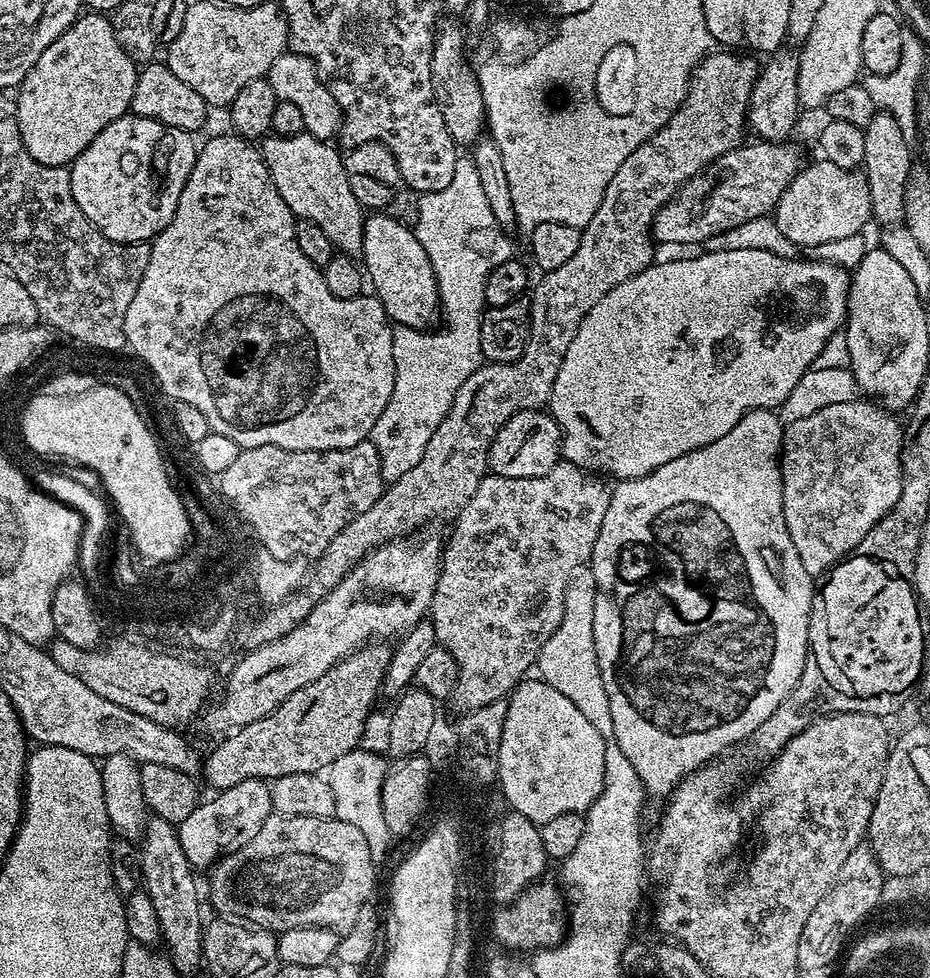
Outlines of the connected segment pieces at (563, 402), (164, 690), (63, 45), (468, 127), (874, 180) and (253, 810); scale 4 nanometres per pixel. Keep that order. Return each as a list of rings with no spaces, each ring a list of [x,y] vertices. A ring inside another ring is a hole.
[[[770,250],[701,252],[697,260],[688,256],[685,260],[664,260],[661,264],[660,261],[654,262],[642,270],[642,274],[626,278],[622,286],[614,286],[614,290],[610,290],[606,298],[594,302],[590,314],[582,318],[578,334],[574,334],[574,342],[566,346],[562,367],[558,369],[558,378],[554,378],[547,402],[550,415],[560,427],[560,446],[567,463],[586,468],[593,474],[609,472],[616,476],[617,481],[633,480],[658,470],[658,466],[666,466],[666,462],[674,462],[674,458],[682,458],[682,454],[690,454],[695,448],[718,442],[718,438],[722,438],[722,434],[730,434],[730,430],[734,430],[734,426],[738,426],[740,419],[748,412],[759,408],[779,409],[780,404],[786,402],[790,390],[798,386],[798,378],[802,378],[802,374],[812,367],[814,358],[822,354],[822,346],[826,346],[829,338],[843,329],[848,319],[850,272],[847,268],[811,258],[780,258],[778,254],[770,254]]]
[[[56,638],[51,641],[50,655],[54,662],[58,662],[58,666],[62,666],[62,670],[66,670],[66,674],[74,674],[79,681],[86,683],[107,701],[136,714],[145,715],[146,718],[160,723],[162,727],[180,730],[183,729],[183,724],[188,724],[195,716],[197,719],[201,715],[209,699],[208,691],[212,688],[212,676],[202,665],[195,664],[192,660],[183,660],[180,656],[171,656],[168,652],[155,652],[152,648],[143,648],[140,644],[134,645],[133,648],[103,648],[79,648]]]
[[[88,12],[77,16],[60,37],[42,50],[42,58],[34,62],[14,96],[18,130],[30,158],[51,168],[71,165],[78,154],[82,154],[82,150],[86,150],[86,146],[90,146],[90,142],[94,142],[94,138],[98,138],[106,126],[110,126],[110,122],[131,109],[137,71],[136,61],[128,57],[122,46],[118,46],[118,38],[107,15]]]
[[[447,22],[441,23],[436,33],[436,41],[434,42],[434,46],[432,47],[432,57],[430,58],[430,82],[434,86],[434,94],[436,95],[436,101],[438,102],[438,106],[442,110],[442,118],[446,122],[446,130],[450,130],[452,139],[456,141],[457,145],[464,146],[465,144],[465,146],[471,146],[475,144],[477,140],[481,139],[481,137],[483,137],[486,132],[486,113],[484,110],[484,95],[482,94],[482,90],[480,89],[480,77],[474,71],[474,68],[471,68],[471,66],[468,65],[468,56],[466,53],[464,53],[465,33],[462,31],[462,28],[461,28],[462,33],[460,33],[460,28],[458,25],[456,25],[456,22],[448,23],[452,24],[447,24]]]
[[[877,111],[874,118],[865,126],[865,156],[862,173],[868,180],[869,194],[872,202],[872,216],[875,223],[896,224],[904,220],[906,190],[908,182],[914,175],[912,169],[912,148],[909,137],[905,136],[902,126],[889,112]]]
[[[263,780],[238,782],[238,786],[217,791],[213,796],[216,796],[213,800],[205,799],[197,804],[194,814],[178,825],[180,845],[196,870],[211,869],[223,856],[231,856],[246,846],[246,842],[250,842],[250,838],[262,830],[262,822],[273,815],[272,789]]]

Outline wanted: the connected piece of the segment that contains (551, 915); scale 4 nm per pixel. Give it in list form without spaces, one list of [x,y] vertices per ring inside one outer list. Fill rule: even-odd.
[[[537,882],[532,884],[529,888],[525,888],[512,903],[505,904],[495,909],[497,912],[492,916],[492,932],[496,935],[498,943],[505,944],[505,946],[508,947],[505,949],[515,950],[520,954],[532,954],[537,950],[555,948],[556,945],[560,944],[564,940],[564,937],[568,935],[570,927],[570,908],[566,903],[565,893],[562,891],[559,883],[556,883],[557,885],[544,883],[545,882]]]

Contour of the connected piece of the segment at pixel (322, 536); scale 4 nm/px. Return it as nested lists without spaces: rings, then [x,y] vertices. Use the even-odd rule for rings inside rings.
[[[371,439],[358,442],[358,446],[350,446],[349,448],[339,448],[338,450],[286,450],[282,446],[254,446],[253,448],[245,448],[240,451],[238,458],[234,458],[234,463],[229,466],[226,471],[219,473],[218,491],[228,504],[232,503],[232,508],[249,524],[251,535],[264,539],[264,544],[268,544],[268,548],[276,548],[276,552],[280,552],[281,558],[286,562],[292,560],[292,556],[311,556],[317,558],[323,554],[332,539],[350,522],[354,522],[354,518],[358,518],[358,514],[366,514],[366,510],[370,510],[370,506],[374,506],[374,502],[378,502],[378,498],[384,493],[386,482],[382,478],[382,466],[380,465],[380,451],[372,445]]]

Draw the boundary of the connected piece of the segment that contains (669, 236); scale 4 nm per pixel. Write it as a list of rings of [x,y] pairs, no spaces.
[[[745,142],[739,148],[730,150],[716,159],[711,165],[712,177],[704,180],[703,175],[692,177],[681,184],[671,202],[664,204],[658,214],[652,219],[652,238],[660,244],[700,244],[703,245],[711,236],[738,226],[742,222],[750,222],[750,218],[766,216],[776,211],[776,204],[782,198],[783,192],[802,169],[800,152],[792,142]]]

